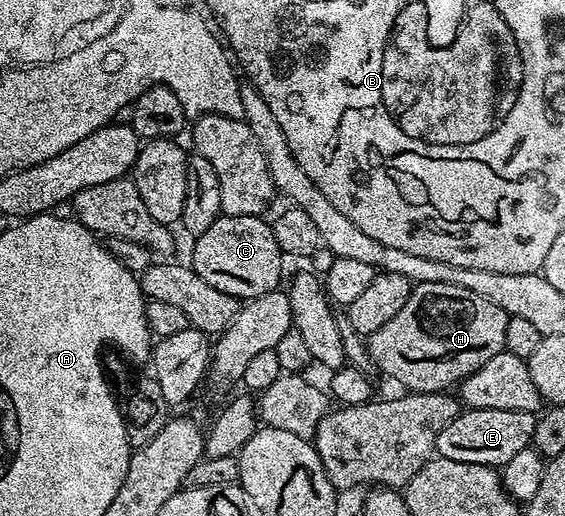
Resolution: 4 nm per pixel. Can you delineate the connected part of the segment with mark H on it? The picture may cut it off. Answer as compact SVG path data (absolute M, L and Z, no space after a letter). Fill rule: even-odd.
M419 281L411 288L408 303L400 307L400 312L392 315L392 319L388 319L388 323L384 323L380 331L369 334L370 353L392 380L403 385L403 390L412 393L450 391L481 365L488 363L492 355L505 350L506 328L510 318L496 303L488 303L488 299L476 295L476 291L468 291L468 287Z

